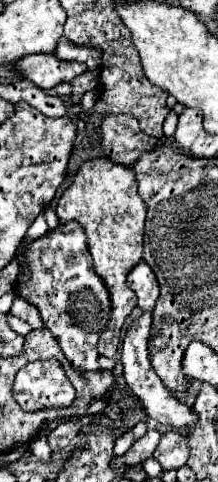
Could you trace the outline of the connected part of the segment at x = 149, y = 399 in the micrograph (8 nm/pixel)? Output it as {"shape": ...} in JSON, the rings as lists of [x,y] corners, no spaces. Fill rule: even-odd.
{"shape":[[[142,313],[140,319],[136,319],[136,321],[130,323],[130,327],[128,327],[126,335],[124,335],[124,341],[122,341],[122,365],[124,365],[126,385],[140,399],[140,403],[144,405],[148,417],[152,417],[154,421],[158,421],[162,425],[170,425],[172,429],[194,427],[194,423],[198,421],[198,417],[194,415],[192,407],[188,407],[186,403],[180,403],[176,397],[172,397],[170,391],[158,379],[156,371],[150,367],[150,361],[148,361],[150,323],[152,323],[152,315],[150,313]]]}

